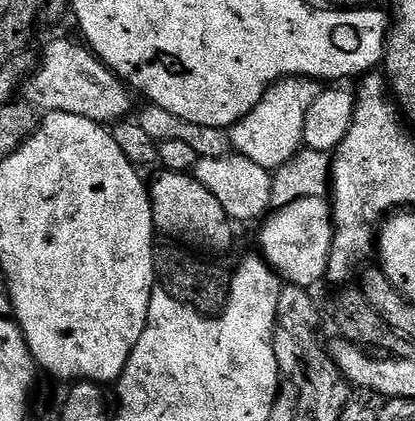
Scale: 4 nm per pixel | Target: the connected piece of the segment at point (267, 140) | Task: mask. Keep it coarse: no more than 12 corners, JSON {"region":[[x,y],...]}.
{"region":[[278,79],[228,128],[232,150],[275,172],[302,150],[318,94]]}

